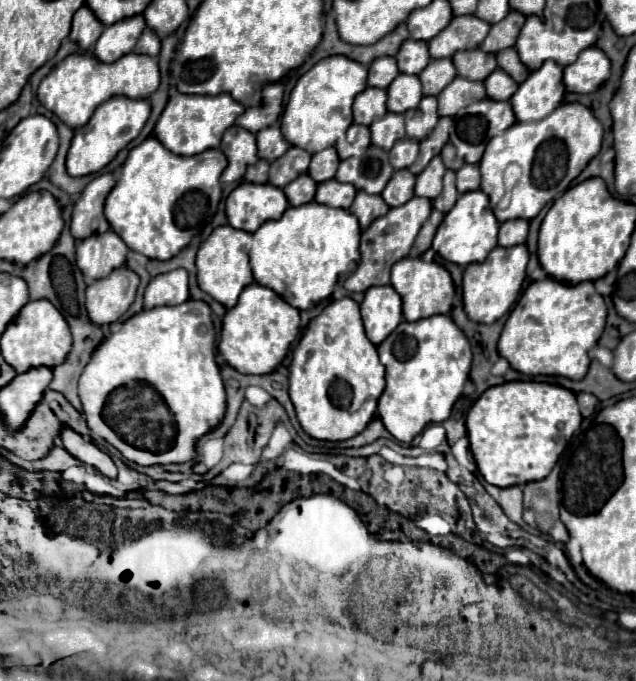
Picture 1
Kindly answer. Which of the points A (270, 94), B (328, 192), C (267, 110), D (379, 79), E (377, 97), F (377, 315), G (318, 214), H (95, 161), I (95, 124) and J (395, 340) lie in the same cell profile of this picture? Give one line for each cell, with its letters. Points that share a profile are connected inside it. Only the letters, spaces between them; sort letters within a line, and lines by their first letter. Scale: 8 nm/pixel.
A C
B
D
E
F
G
H I
J

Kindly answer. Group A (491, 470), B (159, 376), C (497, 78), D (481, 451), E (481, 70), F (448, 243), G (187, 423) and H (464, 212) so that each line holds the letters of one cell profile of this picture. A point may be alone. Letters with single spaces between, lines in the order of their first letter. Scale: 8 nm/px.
A D
B G
C
E
F H

